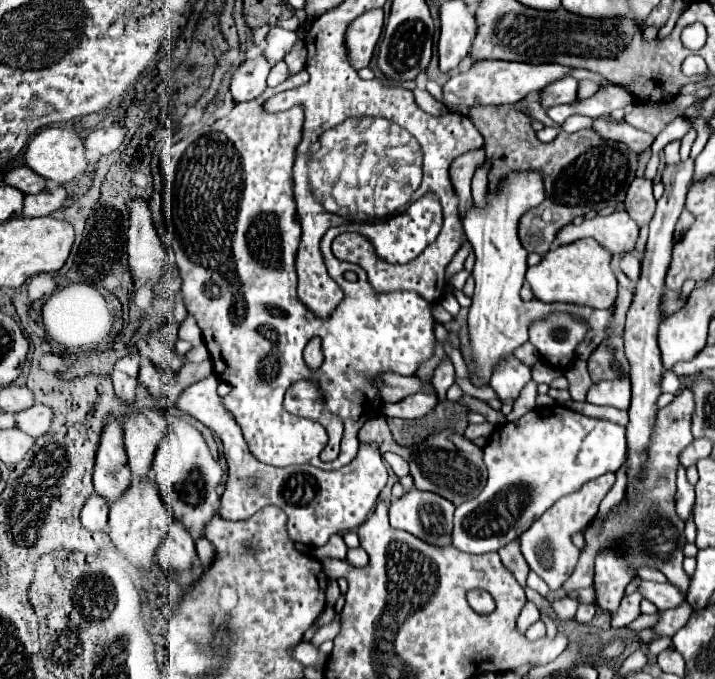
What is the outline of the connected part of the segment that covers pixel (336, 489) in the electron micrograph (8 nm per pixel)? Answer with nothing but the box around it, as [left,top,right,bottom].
[176,374,388,548]

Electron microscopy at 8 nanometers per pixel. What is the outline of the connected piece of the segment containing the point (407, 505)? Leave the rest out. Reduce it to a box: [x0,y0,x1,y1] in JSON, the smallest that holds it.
[390,488,456,546]

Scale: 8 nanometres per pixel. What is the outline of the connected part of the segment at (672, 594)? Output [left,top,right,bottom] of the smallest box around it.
[638,580,684,610]

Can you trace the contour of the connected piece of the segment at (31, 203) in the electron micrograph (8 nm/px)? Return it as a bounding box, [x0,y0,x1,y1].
[24,184,66,218]

